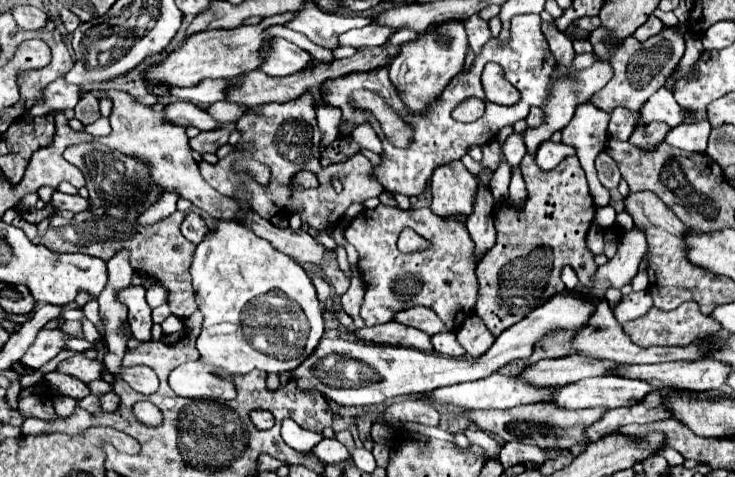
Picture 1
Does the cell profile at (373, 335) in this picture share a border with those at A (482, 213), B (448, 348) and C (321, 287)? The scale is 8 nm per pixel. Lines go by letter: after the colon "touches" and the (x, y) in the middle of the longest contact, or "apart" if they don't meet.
A: apart
B: touches (432, 344)
C: apart

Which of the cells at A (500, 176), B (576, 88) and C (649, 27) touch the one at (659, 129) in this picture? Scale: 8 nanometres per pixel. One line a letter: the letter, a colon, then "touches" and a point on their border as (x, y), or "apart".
A: apart
B: apart
C: apart

